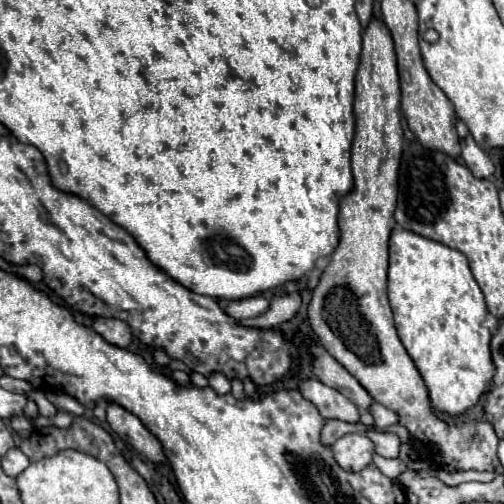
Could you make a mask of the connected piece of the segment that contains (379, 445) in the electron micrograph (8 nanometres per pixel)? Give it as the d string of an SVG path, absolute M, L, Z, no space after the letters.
M367 431L365 433L375 443L375 453L385 459L395 459L399 455L399 437L383 431Z

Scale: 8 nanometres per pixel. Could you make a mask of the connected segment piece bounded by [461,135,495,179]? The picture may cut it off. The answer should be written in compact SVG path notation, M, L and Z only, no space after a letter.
M467 135L465 139L461 139L461 157L463 157L465 165L471 169L471 173L475 177L479 177L479 179L489 179L491 173L495 171L495 167L491 165L491 159L475 143L475 139L471 135Z

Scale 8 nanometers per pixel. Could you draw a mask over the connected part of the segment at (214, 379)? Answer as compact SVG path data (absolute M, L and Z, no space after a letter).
M213 373L213 375L209 377L209 387L213 387L219 395L225 395L225 393L231 391L229 379L227 379L225 375L221 375L221 373Z

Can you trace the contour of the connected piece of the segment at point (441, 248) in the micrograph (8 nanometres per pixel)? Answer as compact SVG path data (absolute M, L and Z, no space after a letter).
M395 227L389 239L389 301L395 311L399 339L429 389L431 405L451 417L473 409L489 387L495 365L491 361L491 331L485 327L485 297L469 269L467 257L443 243Z

